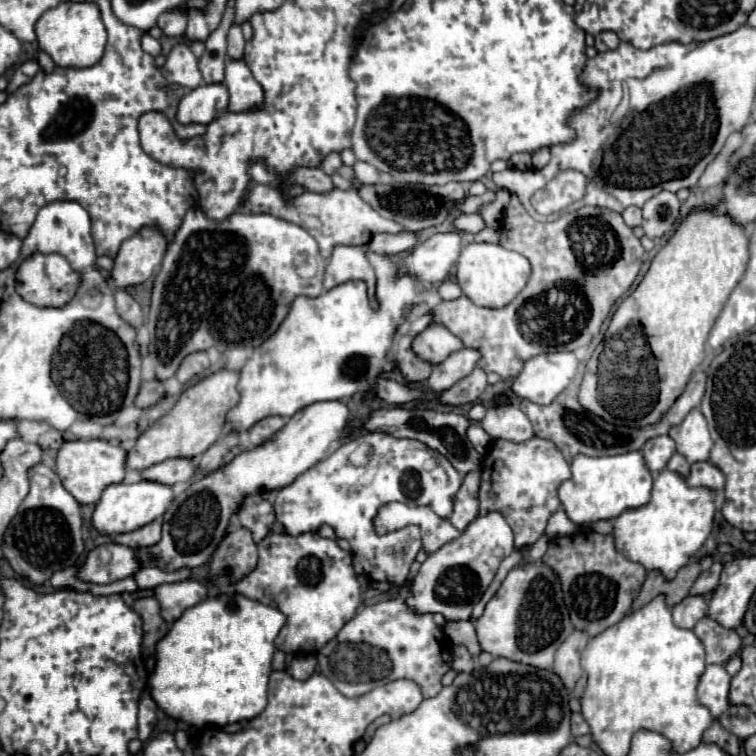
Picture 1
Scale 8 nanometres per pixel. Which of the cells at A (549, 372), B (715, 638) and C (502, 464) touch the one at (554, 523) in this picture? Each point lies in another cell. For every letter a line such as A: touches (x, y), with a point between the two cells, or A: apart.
A: apart
B: apart
C: touches (548, 519)

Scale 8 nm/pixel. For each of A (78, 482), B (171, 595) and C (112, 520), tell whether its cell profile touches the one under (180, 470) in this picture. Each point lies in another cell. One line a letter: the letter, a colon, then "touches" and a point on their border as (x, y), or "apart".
A: apart
B: apart
C: touches (157, 481)

